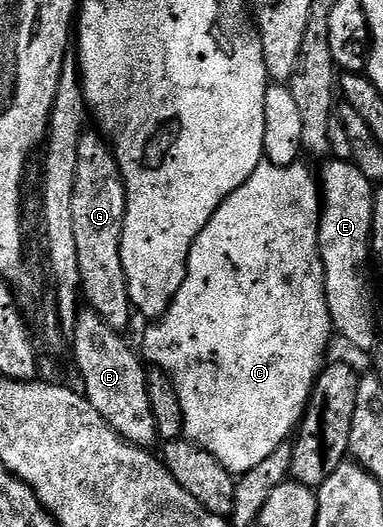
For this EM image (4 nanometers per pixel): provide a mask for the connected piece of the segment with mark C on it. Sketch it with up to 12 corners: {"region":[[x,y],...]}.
{"region":[[262,161],[140,350],[234,477],[334,338],[321,193]]}

